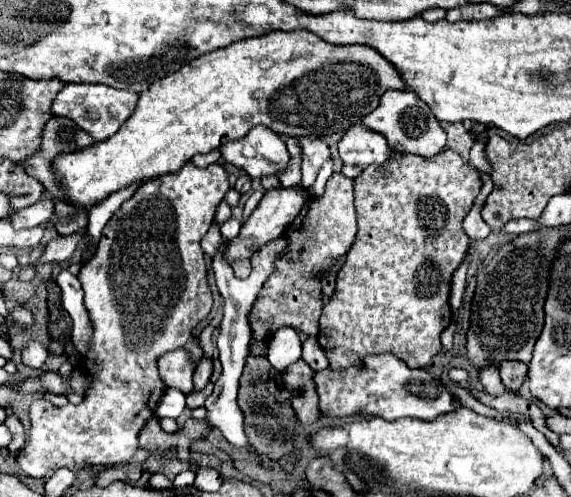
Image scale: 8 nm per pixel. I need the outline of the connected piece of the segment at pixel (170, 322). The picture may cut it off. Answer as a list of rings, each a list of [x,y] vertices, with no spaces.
[[[187,162],[187,166],[183,166],[179,172],[163,174],[163,178],[153,178],[151,182],[139,186],[107,222],[95,256],[83,264],[79,272],[87,310],[95,322],[91,354],[81,358],[79,370],[95,374],[95,386],[87,390],[85,400],[79,406],[67,404],[63,408],[55,408],[47,400],[35,400],[31,404],[29,440],[17,454],[17,464],[27,476],[43,478],[47,472],[61,466],[67,466],[73,472],[85,466],[119,466],[133,458],[137,450],[137,434],[155,414],[165,392],[165,384],[157,372],[157,358],[181,346],[191,352],[195,362],[201,358],[201,348],[197,348],[191,330],[209,314],[213,304],[205,278],[207,268],[201,238],[211,228],[217,206],[229,188],[229,176],[219,162],[207,168],[197,168],[195,164]]]

